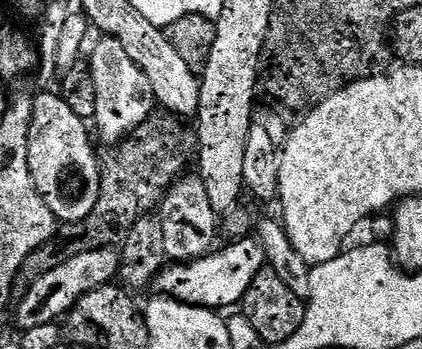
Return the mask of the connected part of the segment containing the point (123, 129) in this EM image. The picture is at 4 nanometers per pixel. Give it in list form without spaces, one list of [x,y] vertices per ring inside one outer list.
[[[104,36],[95,49],[90,60],[90,69],[94,76],[94,92],[96,93],[96,117],[94,125],[104,133],[108,144],[116,144],[125,136],[141,126],[148,115],[153,113],[157,105],[154,92],[150,88],[150,80],[146,80],[146,72],[130,60],[126,48],[118,44],[118,40]]]

